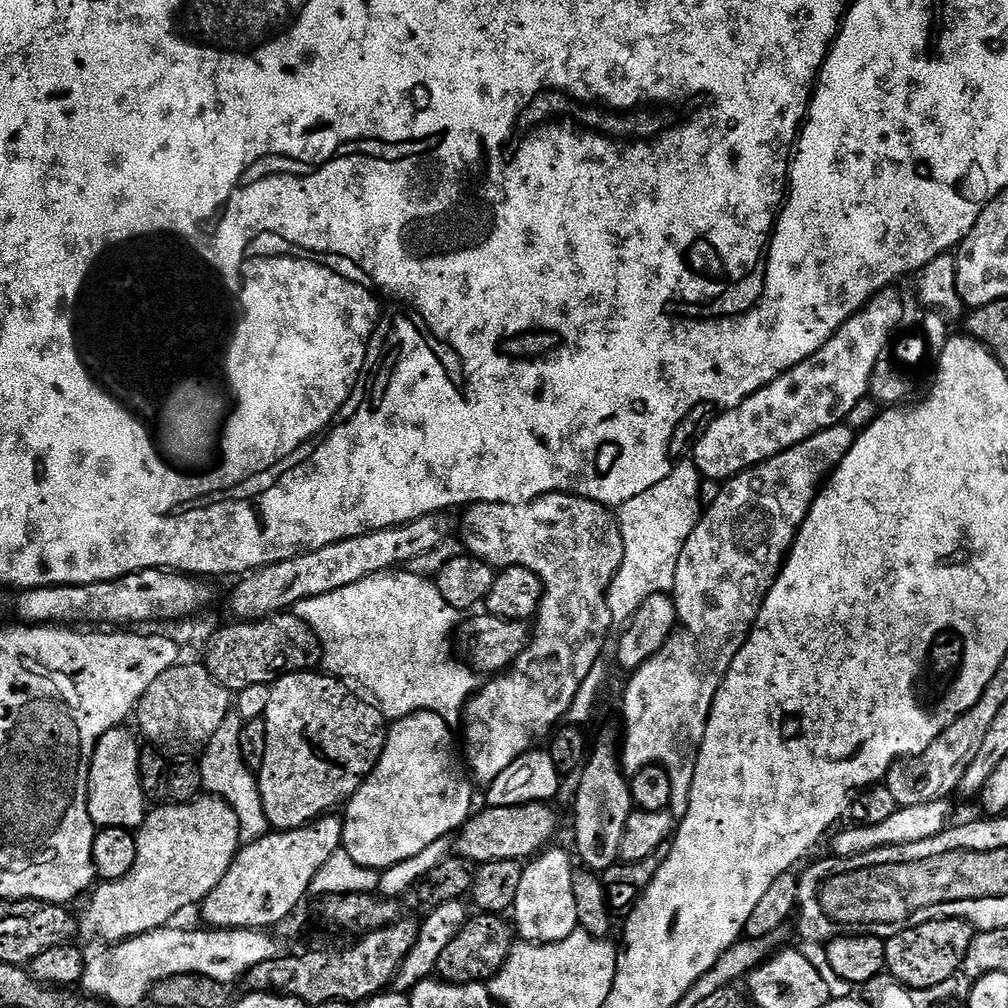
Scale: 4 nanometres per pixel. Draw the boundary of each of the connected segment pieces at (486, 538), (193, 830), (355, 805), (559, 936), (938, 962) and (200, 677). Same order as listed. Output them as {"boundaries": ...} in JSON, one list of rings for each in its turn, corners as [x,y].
{"boundaries":[[[[551,492],[549,496],[540,496],[537,500],[531,500],[529,504],[474,504],[464,514],[464,520],[462,516],[462,544],[471,555],[476,556],[480,560],[485,560],[486,563],[491,564],[497,570],[513,568],[514,566],[522,566],[526,570],[534,570],[534,574],[538,574],[538,578],[542,578],[544,583],[544,597],[540,603],[540,610],[534,617],[534,631],[531,633],[528,648],[522,650],[522,654],[512,663],[511,668],[507,669],[503,674],[489,679],[492,681],[485,688],[483,685],[476,695],[464,705],[462,721],[464,720],[464,736],[468,739],[466,764],[470,769],[471,775],[477,781],[480,779],[481,785],[487,786],[494,782],[494,778],[498,778],[498,774],[502,774],[502,770],[506,770],[506,766],[510,766],[510,762],[514,762],[524,752],[529,751],[533,747],[532,736],[538,735],[539,732],[549,731],[548,733],[551,733],[567,717],[570,706],[574,702],[582,682],[586,682],[590,670],[597,667],[599,660],[596,659],[599,658],[600,651],[603,650],[604,643],[608,640],[608,631],[614,627],[610,606],[608,605],[608,587],[614,578],[614,574],[618,574],[618,566],[622,566],[624,547],[622,546],[620,522],[617,513],[611,507],[599,504],[593,500],[587,500],[581,496],[569,496],[566,492]]],[[[204,794],[191,803],[168,802],[153,808],[156,809],[153,812],[151,809],[145,815],[143,824],[135,833],[138,858],[130,874],[121,880],[101,883],[91,893],[93,896],[88,904],[88,920],[100,931],[101,938],[108,940],[104,942],[128,940],[132,936],[141,936],[156,928],[171,925],[175,921],[172,919],[183,908],[191,904],[199,905],[210,894],[210,890],[222,882],[222,874],[230,870],[230,862],[242,847],[238,814],[227,800],[219,796]]],[[[412,712],[406,718],[395,721],[389,727],[386,746],[382,750],[382,758],[378,758],[378,762],[374,766],[374,770],[369,774],[367,782],[352,795],[351,800],[347,801],[346,807],[342,812],[342,819],[344,821],[344,843],[342,848],[343,851],[350,854],[350,858],[354,858],[354,862],[358,862],[358,866],[383,870],[394,867],[398,862],[406,862],[406,858],[414,858],[414,854],[422,854],[422,850],[426,850],[426,846],[430,846],[434,842],[459,833],[460,829],[468,821],[469,816],[473,815],[473,781],[470,779],[469,769],[462,759],[461,749],[460,752],[456,749],[456,740],[452,737],[452,728],[448,724],[451,723],[445,717],[434,714],[433,712]]],[[[549,847],[524,864],[522,883],[518,886],[518,894],[510,909],[510,916],[519,939],[529,944],[562,942],[570,938],[570,934],[577,932],[580,923],[572,885],[573,857],[571,855],[568,857],[562,849],[556,847]]],[[[931,920],[922,926],[902,930],[902,934],[887,937],[884,940],[884,963],[887,971],[892,971],[891,979],[903,984],[905,988],[933,988],[961,971],[973,935],[974,929],[966,920]]],[[[177,662],[166,674],[158,674],[146,694],[142,694],[136,705],[134,720],[140,723],[139,735],[145,736],[153,748],[163,749],[165,753],[195,752],[203,750],[217,733],[218,726],[233,711],[234,696],[223,688],[203,663],[184,664]]]]}

